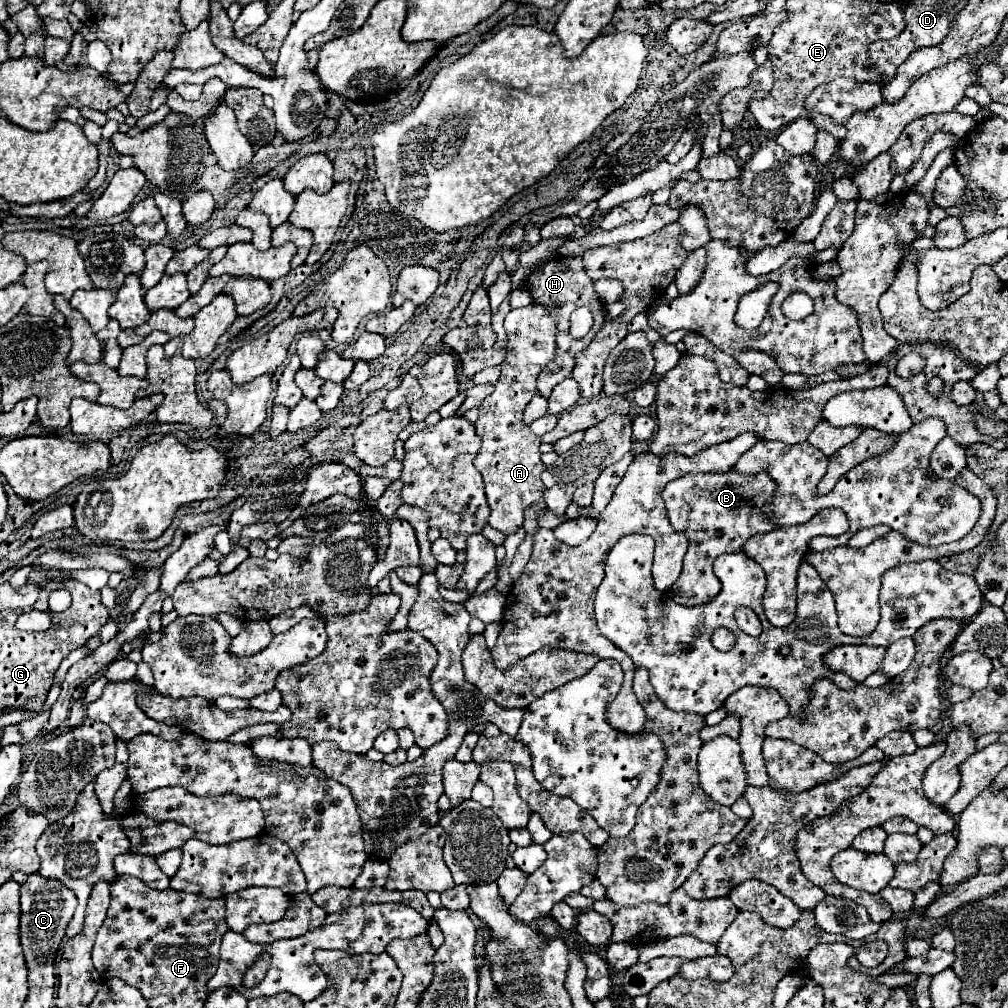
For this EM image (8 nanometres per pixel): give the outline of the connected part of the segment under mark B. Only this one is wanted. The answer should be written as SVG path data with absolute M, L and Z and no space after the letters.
M735 468L729 474L685 474L665 488L665 506L675 530L689 538L689 550L683 560L683 572L671 586L669 598L681 606L703 606L719 594L719 580L713 574L713 562L723 552L739 552L741 544L755 534L775 528L769 500L777 484L761 472L753 478L741 476Z

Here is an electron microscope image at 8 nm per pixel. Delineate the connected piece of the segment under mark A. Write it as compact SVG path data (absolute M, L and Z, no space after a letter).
M529 304L527 308L511 310L505 318L505 330L509 336L507 356L501 364L501 378L495 384L493 394L489 394L479 406L479 420L475 432L481 436L483 446L475 456L475 468L481 472L485 482L485 494L491 508L489 526L513 534L523 526L523 510L543 496L543 462L539 444L541 438L523 424L523 410L537 392L535 380L539 372L555 356L555 316L547 314L539 304Z

